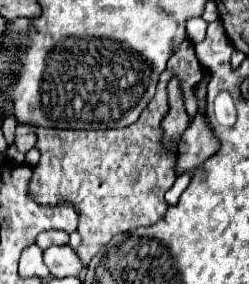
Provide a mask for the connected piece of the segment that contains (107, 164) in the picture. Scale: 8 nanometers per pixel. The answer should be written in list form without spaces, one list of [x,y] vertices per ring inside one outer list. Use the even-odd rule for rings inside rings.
[[[183,41],[171,55],[167,69],[157,83],[155,97],[133,125],[105,131],[37,129],[41,159],[35,165],[35,173],[29,183],[29,197],[41,205],[57,205],[59,201],[77,203],[79,235],[83,237],[83,245],[77,249],[77,255],[85,268],[91,257],[99,253],[99,249],[105,247],[117,233],[125,233],[141,225],[153,225],[169,207],[163,195],[175,181],[175,155],[161,145],[159,123],[167,113],[167,81],[171,75],[177,75],[183,81],[185,107],[193,119],[197,109],[193,85],[199,83],[199,61],[195,57],[193,43]],[[149,165],[155,169],[149,171]]]

